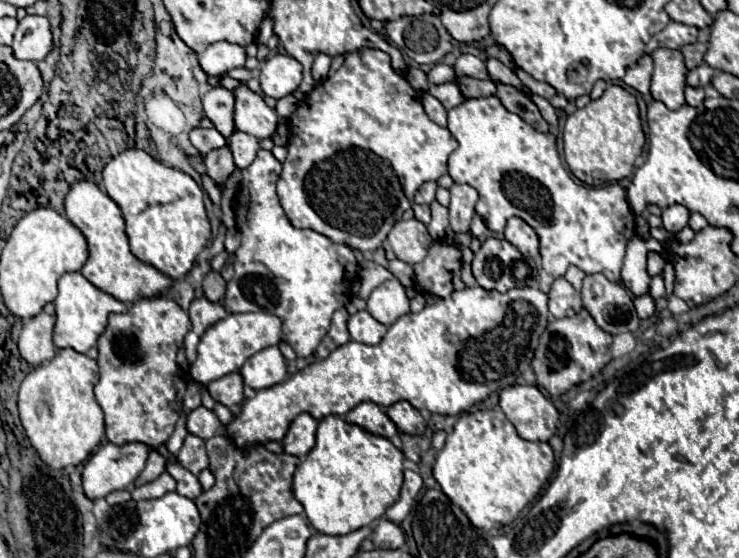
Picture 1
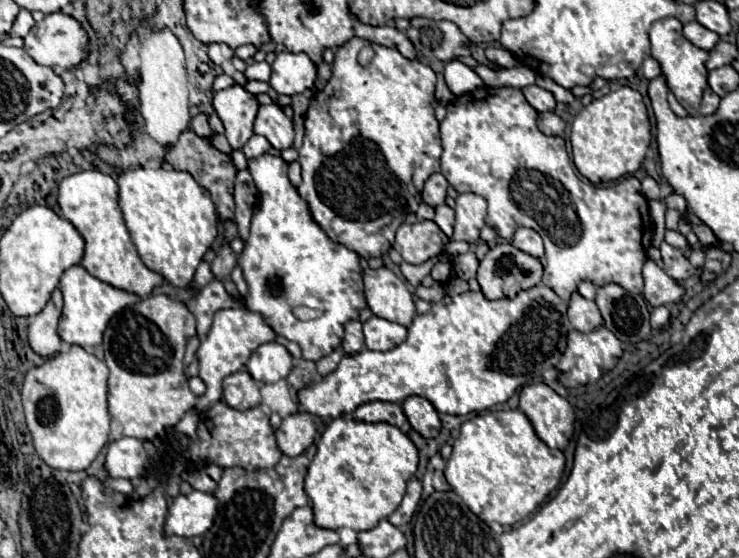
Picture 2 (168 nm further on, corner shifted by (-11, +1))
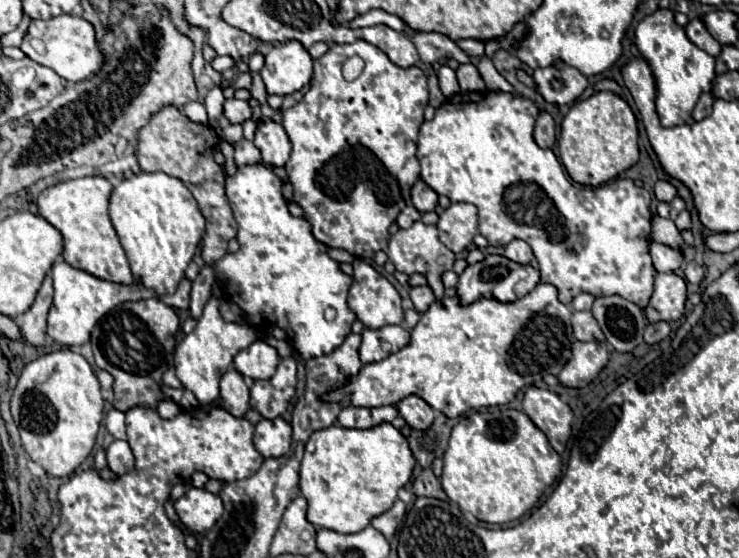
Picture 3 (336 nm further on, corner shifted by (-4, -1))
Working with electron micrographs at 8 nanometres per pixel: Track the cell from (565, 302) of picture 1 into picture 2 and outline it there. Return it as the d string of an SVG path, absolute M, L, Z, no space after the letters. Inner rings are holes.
M574 291L570 297L568 319L570 319L572 327L582 333L588 333L588 331L596 329L598 325L602 325L602 315L600 315L596 303L590 299L584 299L578 291Z

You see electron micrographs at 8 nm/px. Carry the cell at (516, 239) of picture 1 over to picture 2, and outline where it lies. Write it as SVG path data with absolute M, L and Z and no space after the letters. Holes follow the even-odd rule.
M520 227L520 229L514 233L512 245L514 245L514 247L518 247L520 251L524 251L524 253L530 253L530 255L538 257L538 259L542 259L542 257L544 257L542 237L540 237L536 231L528 229L528 227Z

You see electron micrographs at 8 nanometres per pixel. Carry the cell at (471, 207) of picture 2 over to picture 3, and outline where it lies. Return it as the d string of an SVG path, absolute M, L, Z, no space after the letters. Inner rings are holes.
M453 203L437 221L441 243L453 253L463 253L477 235L477 207Z

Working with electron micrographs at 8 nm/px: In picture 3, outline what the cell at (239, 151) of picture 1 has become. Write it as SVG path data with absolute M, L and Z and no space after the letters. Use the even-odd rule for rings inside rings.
M241 139L239 143L235 143L235 163L241 165L255 165L261 163L261 153L259 149L253 145L253 141Z

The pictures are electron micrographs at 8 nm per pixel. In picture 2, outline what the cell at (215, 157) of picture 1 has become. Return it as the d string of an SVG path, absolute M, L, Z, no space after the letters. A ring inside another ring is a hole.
M232 85L224 91L214 93L214 109L224 123L224 135L230 147L242 149L244 143L254 135L252 123L258 111L258 101L242 85Z

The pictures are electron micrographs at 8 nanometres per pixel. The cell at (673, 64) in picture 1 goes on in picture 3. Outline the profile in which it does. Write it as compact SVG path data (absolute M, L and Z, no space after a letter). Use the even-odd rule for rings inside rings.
M657 9L655 13L645 15L635 27L635 45L643 59L649 63L655 77L655 107L661 125L675 127L687 123L691 119L699 95L703 91L713 89L715 57L711 57L709 53L705 53L689 41L685 29L675 23L671 9Z

